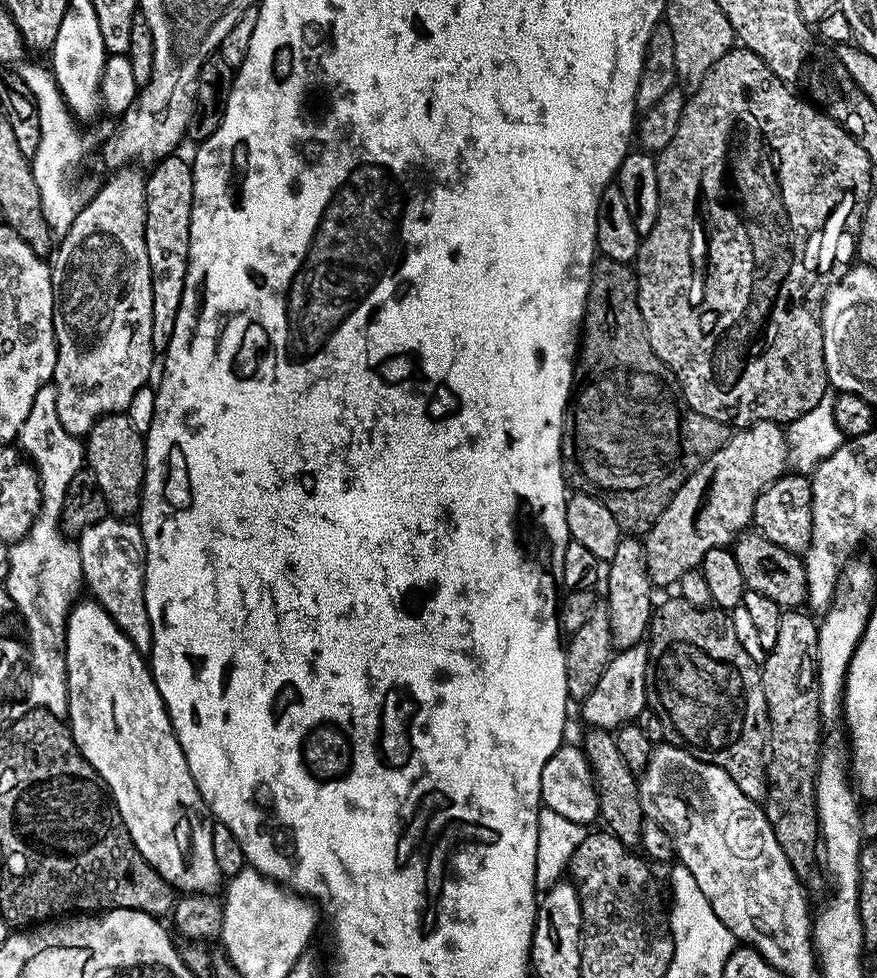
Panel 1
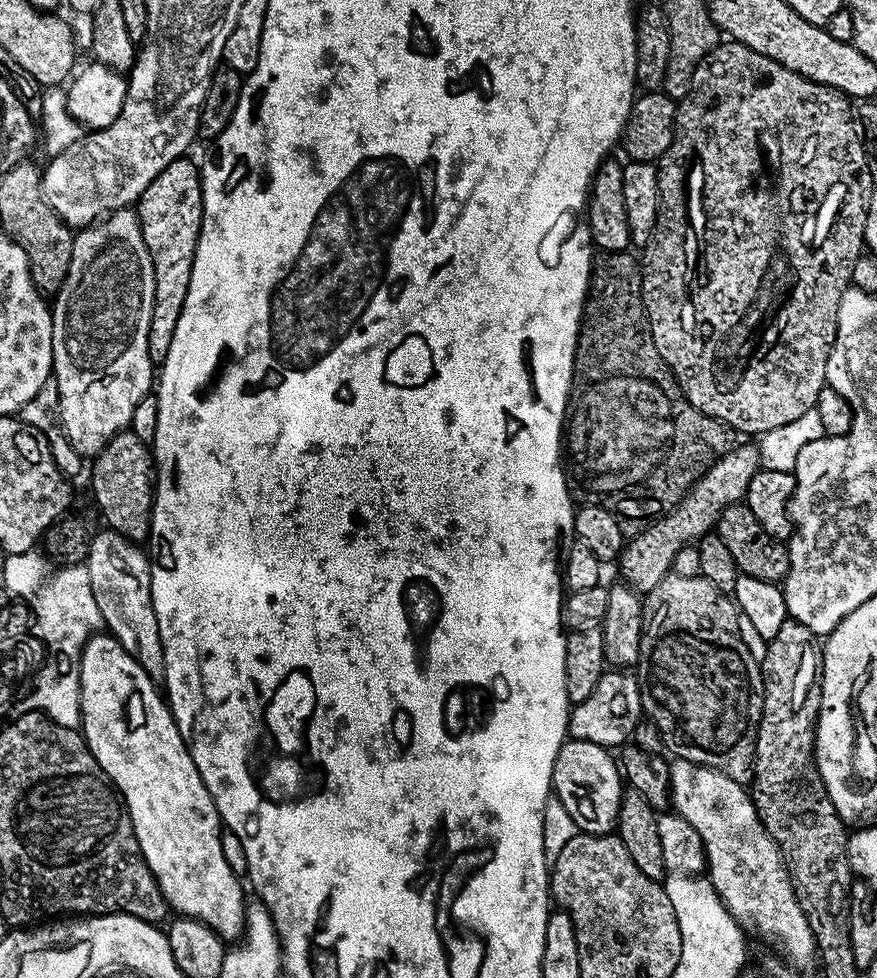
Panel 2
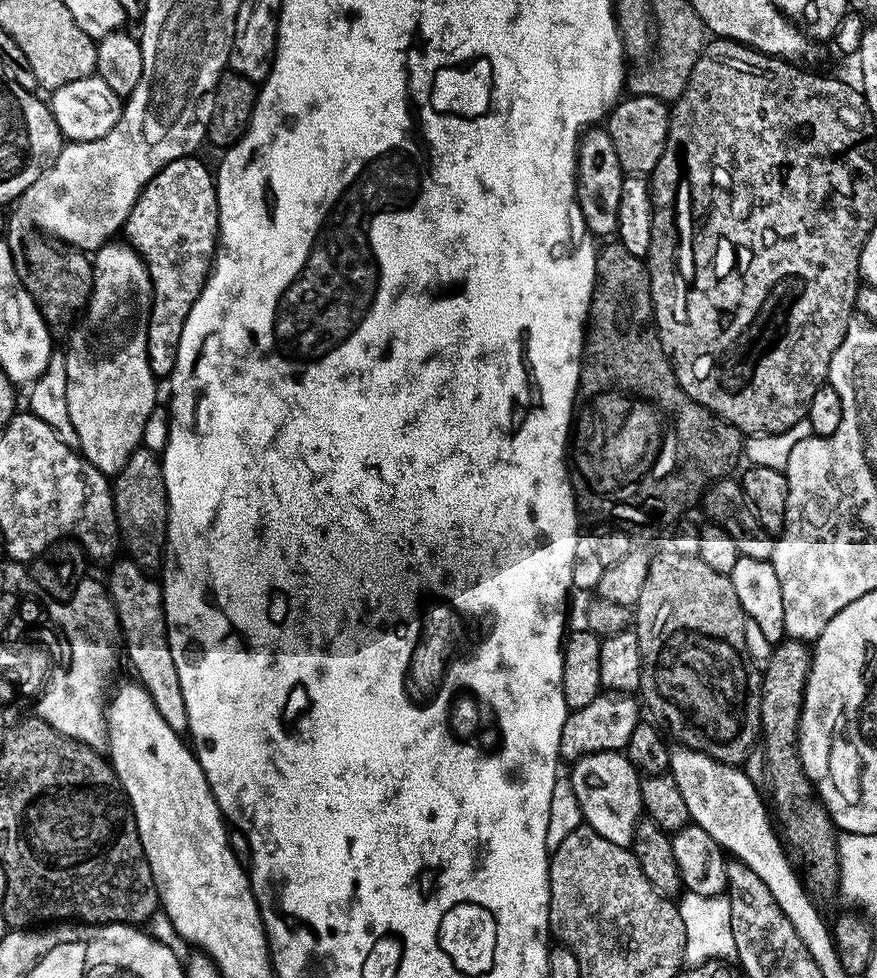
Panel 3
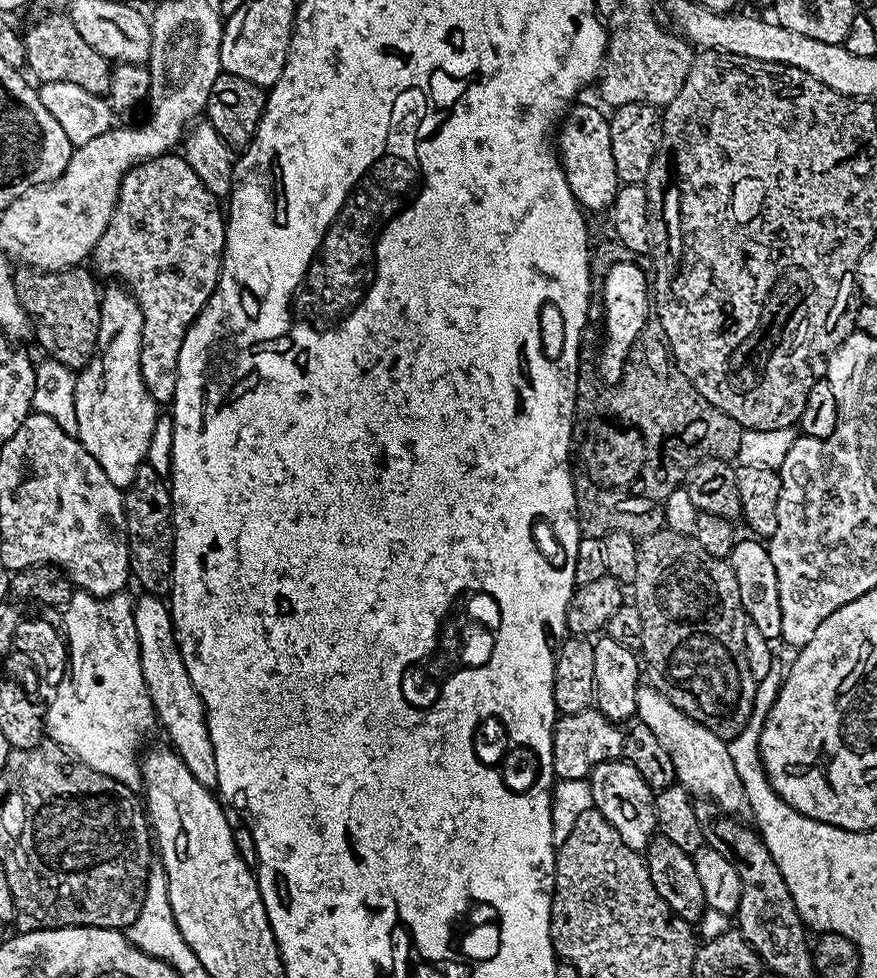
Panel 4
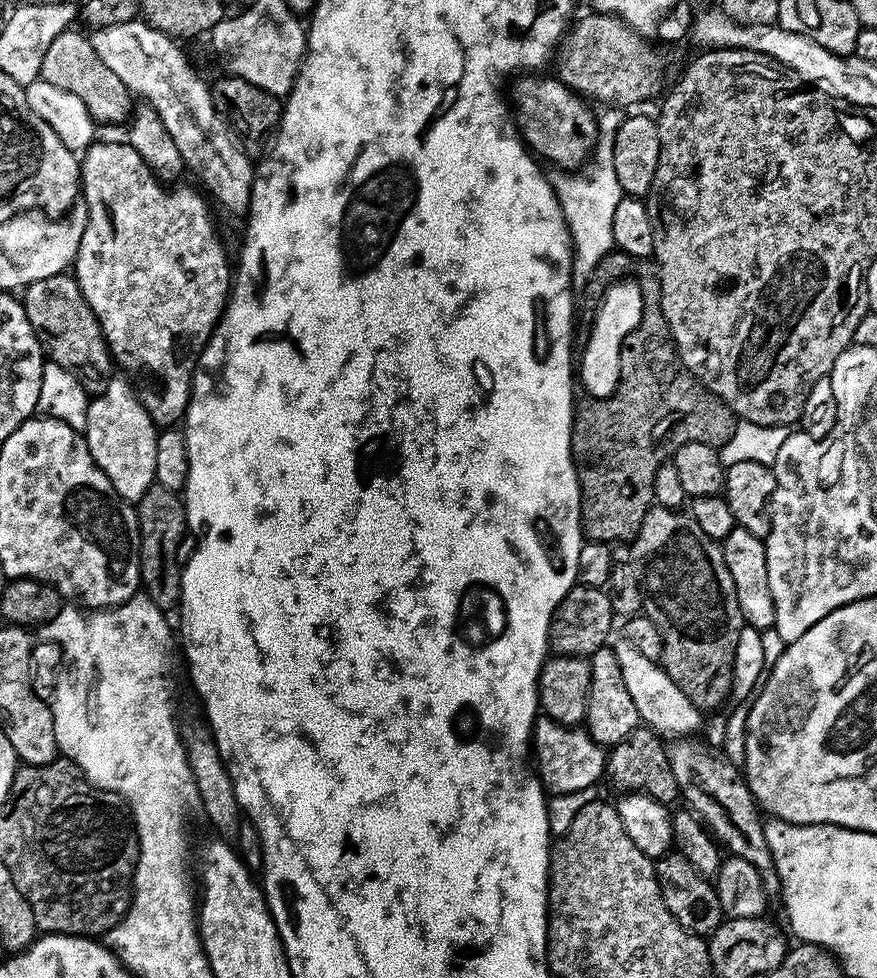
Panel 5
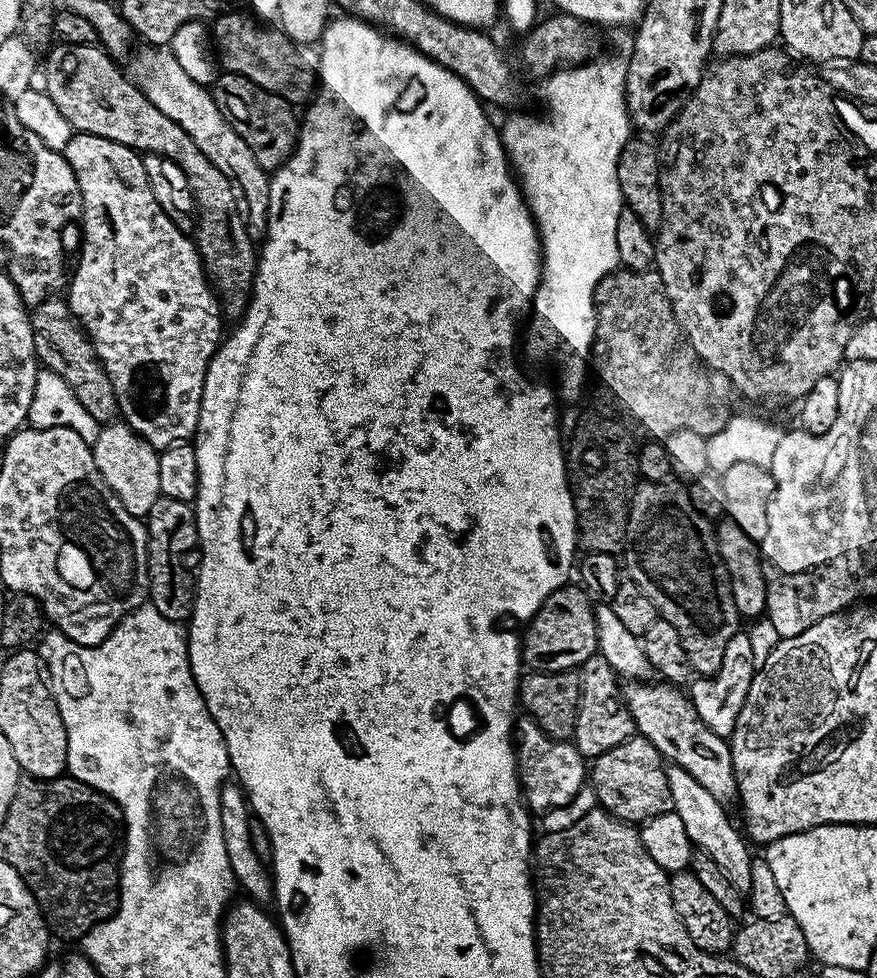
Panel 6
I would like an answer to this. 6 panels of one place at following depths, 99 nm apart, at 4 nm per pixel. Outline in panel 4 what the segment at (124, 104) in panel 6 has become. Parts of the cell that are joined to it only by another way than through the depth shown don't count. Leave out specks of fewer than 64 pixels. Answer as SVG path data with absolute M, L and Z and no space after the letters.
M48 14L45 16L48 17L45 20L38 21L28 33L25 31L22 36L27 71L33 77L36 75L37 81L45 84L50 82L74 82L74 86L82 86L82 90L90 90L91 95L103 97L112 81L110 61L102 54L98 54L98 50L94 50L94 46L90 46L90 42L86 42L86 38L82 38L82 34L78 34L78 26L74 26L71 15Z

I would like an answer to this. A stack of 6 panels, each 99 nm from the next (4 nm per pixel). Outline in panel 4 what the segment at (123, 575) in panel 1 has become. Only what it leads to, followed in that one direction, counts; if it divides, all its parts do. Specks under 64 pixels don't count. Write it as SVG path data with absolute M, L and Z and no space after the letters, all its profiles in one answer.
M140 594L140 597L135 597L132 613L142 662L142 678L146 682L159 727L164 727L172 743L169 744L171 751L177 752L182 762L186 762L186 770L190 770L202 786L215 789L218 764L214 762L214 746L210 742L208 713L204 711L204 703L194 682L190 682L190 674L186 674L186 662L182 662L182 654L176 644L169 605L161 597Z

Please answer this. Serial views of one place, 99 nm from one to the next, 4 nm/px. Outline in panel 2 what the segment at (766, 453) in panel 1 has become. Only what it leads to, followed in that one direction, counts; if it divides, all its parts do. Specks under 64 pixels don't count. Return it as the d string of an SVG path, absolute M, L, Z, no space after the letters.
M755 443L736 446L722 459L710 466L706 474L680 500L678 507L651 521L645 528L625 543L618 557L619 579L636 592L646 594L672 572L675 555L683 547L695 545L715 529L716 519L726 506L739 504L747 497L750 478L760 471L760 450Z

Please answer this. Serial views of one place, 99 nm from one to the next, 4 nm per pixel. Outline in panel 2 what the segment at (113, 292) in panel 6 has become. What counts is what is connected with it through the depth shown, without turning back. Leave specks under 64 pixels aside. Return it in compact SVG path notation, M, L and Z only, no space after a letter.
M189 158L170 162L150 186L142 193L138 201L138 215L146 246L152 255L152 265L156 275L156 301L154 314L150 318L150 358L153 365L163 364L166 350L174 338L174 326L178 326L178 314L186 302L190 290L190 270L194 266L196 243L200 237L200 227L204 217L201 169Z

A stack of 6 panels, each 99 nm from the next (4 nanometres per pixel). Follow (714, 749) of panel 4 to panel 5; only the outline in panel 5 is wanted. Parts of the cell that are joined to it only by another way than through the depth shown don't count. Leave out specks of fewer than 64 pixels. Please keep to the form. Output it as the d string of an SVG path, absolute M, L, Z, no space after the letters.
M626 642L617 643L615 650L618 666L622 669L622 682L626 682L626 691L630 698L634 698L634 706L638 706L641 721L664 738L688 738L696 734L700 728L701 709L696 708L682 690L678 690L663 667L657 661L638 654L638 650Z

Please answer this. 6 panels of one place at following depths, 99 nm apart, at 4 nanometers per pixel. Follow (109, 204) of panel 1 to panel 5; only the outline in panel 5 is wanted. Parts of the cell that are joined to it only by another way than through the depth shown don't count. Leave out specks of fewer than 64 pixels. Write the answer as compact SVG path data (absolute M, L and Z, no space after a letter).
M109 379L104 392L95 393L89 399L86 426L83 437L88 443L94 462L110 478L114 490L122 499L138 502L146 490L156 483L154 474L154 450L158 426L146 414L137 389L124 380Z

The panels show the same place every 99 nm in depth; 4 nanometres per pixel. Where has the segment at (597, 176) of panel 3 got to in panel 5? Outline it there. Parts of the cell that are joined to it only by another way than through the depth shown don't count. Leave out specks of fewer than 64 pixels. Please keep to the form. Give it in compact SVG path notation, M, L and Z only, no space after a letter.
M520 74L511 81L510 100L520 135L541 161L549 160L560 170L583 169L591 161L600 138L597 113L592 113L593 105L585 97L573 92L555 75L540 75L544 74Z

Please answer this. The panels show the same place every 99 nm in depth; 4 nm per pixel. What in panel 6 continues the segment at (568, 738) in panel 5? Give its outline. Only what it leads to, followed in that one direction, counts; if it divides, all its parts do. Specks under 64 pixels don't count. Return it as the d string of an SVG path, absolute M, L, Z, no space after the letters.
M524 714L514 724L514 747L516 750L516 772L520 776L520 791L524 803L532 814L543 814L558 806L566 806L574 794L586 784L586 757L579 752L571 739L556 740L548 736Z

